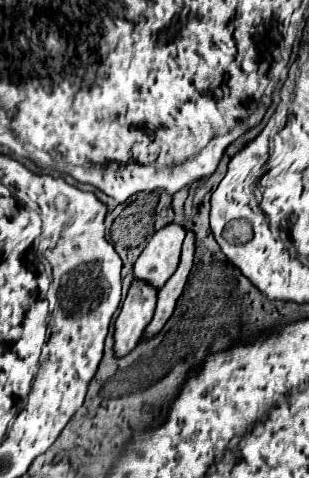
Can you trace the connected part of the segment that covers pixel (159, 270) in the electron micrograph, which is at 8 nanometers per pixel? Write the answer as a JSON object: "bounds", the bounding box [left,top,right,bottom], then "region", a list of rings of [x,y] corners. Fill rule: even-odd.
{"bounds":[135,221,185,289],"region":[[[177,221],[159,229],[135,261],[135,277],[151,281],[151,285],[161,289],[179,265],[185,233],[185,227]]]}

